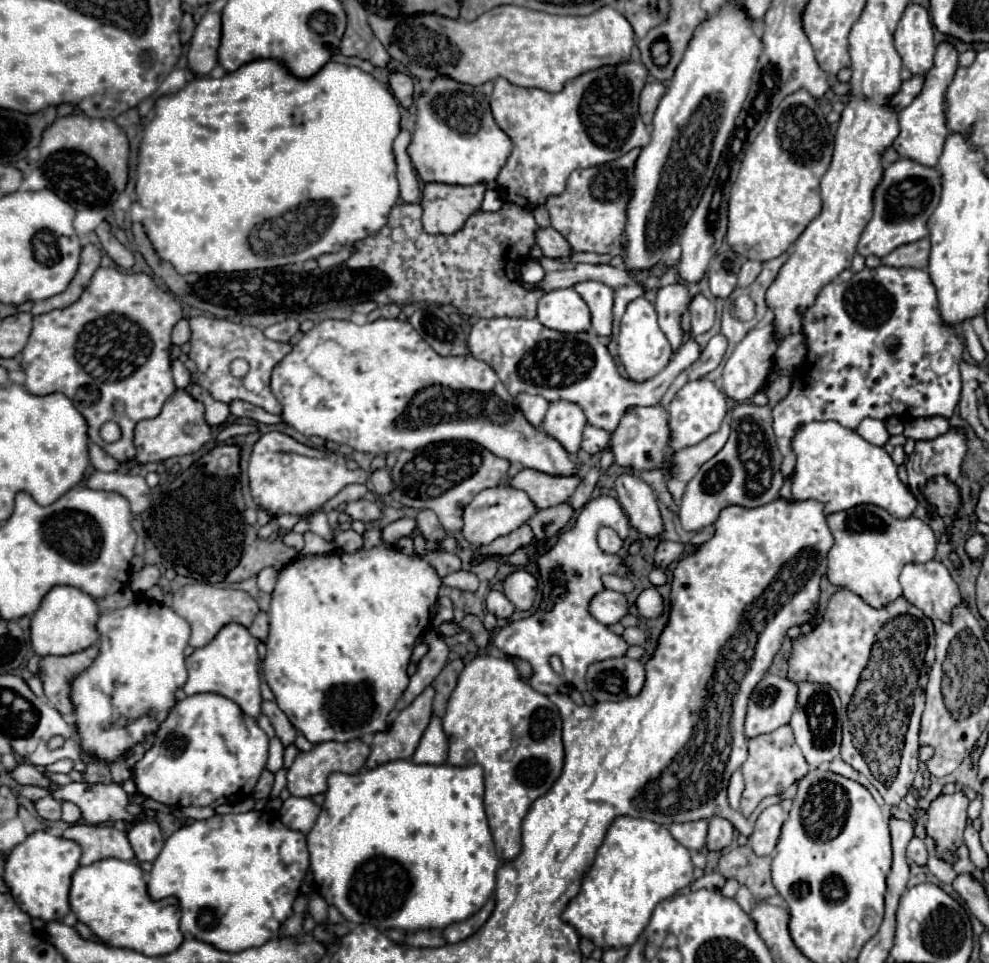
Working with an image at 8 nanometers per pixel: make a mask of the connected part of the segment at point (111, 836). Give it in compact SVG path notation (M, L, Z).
M75 823L69 829L65 829L63 837L73 839L75 843L81 845L83 849L81 865L91 865L107 857L115 857L123 861L131 861L135 857L125 831L119 831L115 827Z

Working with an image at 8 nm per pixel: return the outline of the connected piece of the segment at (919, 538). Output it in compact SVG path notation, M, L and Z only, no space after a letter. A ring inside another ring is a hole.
M859 505L849 511L831 513L827 517L827 523L835 539L827 555L829 581L835 587L857 593L867 605L875 609L883 609L903 595L899 585L899 573L907 563L927 563L935 555L937 539L931 527L917 517L901 521L893 519L881 507Z

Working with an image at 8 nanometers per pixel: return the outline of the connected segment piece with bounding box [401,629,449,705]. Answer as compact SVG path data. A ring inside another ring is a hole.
M429 629L419 641L427 643L429 651L421 657L417 671L409 677L409 685L401 697L401 701L405 705L409 705L425 687L429 687L435 681L439 671L445 667L447 655L449 655L449 647L445 645L445 641L441 639L441 635L435 629Z

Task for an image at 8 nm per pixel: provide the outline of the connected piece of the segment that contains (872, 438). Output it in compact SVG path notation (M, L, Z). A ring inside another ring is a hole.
M863 419L861 425L855 429L865 441L873 443L873 445L879 445L883 447L887 441L889 441L889 433L885 429L885 423L879 421L879 419Z

